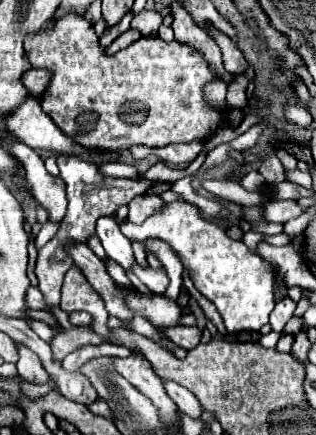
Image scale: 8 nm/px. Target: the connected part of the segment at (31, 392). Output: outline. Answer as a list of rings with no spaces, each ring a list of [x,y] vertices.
[[[50,378],[50,384],[47,385],[28,384],[28,382],[24,382],[24,384],[20,384],[20,390],[22,390],[22,394],[24,394],[26,398],[30,398],[30,400],[38,400],[38,398],[45,396],[55,386],[56,384],[53,378]]]

